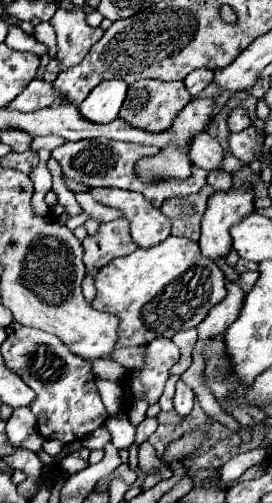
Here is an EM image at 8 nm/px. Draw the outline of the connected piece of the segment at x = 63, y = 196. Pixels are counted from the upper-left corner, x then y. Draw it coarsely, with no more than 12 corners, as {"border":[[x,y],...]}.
{"border":[[50,157],[47,168],[52,175],[52,190],[67,215],[81,213],[73,192],[61,177],[59,163]]}

